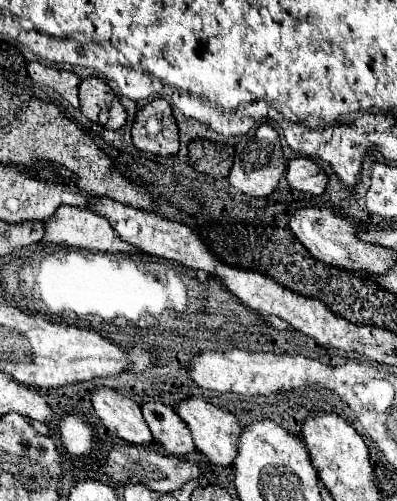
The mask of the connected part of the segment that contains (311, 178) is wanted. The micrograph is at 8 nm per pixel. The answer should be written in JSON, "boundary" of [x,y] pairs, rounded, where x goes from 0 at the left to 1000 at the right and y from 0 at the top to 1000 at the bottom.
{"boundary":[[[748,313],[728,325],[723,361],[738,377],[778,385],[778,389],[809,389],[824,373],[819,341],[798,325],[768,313]]]}

